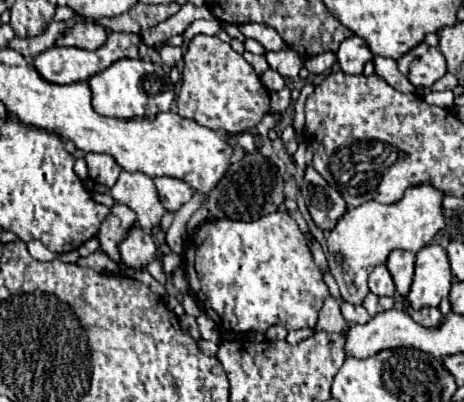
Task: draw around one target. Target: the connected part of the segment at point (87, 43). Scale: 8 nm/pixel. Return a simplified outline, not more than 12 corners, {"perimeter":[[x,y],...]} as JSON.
{"perimeter":[[80,21],[56,45],[100,49],[108,31],[94,21]]}

